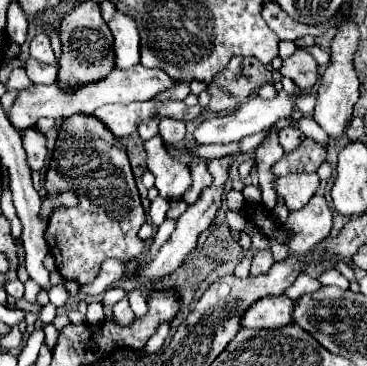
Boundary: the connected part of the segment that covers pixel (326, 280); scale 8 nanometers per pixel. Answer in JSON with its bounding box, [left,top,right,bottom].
[318,270,350,290]

